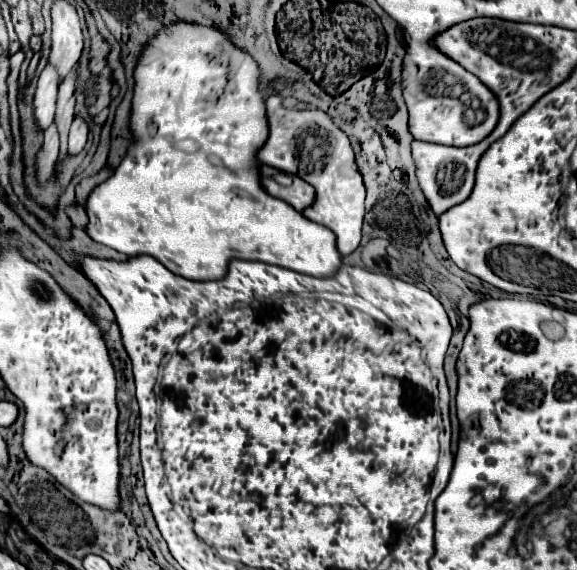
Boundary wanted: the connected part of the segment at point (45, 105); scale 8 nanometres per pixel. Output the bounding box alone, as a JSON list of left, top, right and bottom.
[35,65,59,129]

